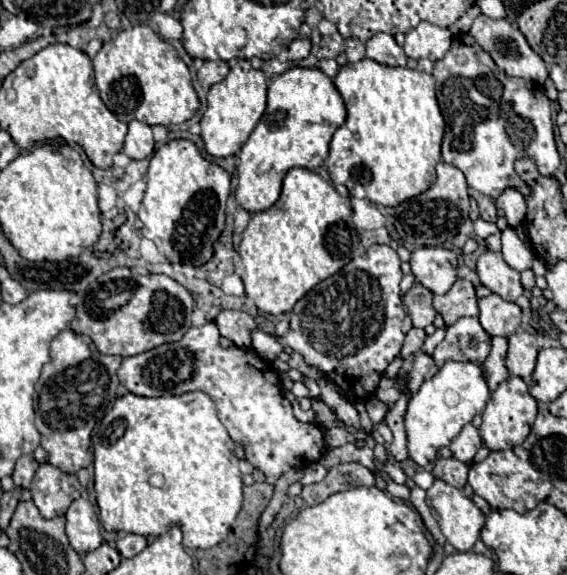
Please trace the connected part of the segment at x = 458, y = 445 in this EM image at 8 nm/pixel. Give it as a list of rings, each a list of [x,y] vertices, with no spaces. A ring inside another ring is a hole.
[[[465,424],[463,430],[459,432],[459,436],[451,442],[449,448],[451,448],[451,452],[453,452],[453,456],[457,460],[471,464],[473,458],[475,458],[475,454],[477,454],[477,450],[481,448],[481,444],[483,442],[481,442],[479,430],[473,424]]]

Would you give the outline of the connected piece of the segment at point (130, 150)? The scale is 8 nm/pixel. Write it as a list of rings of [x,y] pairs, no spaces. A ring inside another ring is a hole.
[[[129,122],[129,132],[125,136],[125,148],[123,152],[133,160],[149,158],[155,152],[155,140],[149,124],[143,122]]]

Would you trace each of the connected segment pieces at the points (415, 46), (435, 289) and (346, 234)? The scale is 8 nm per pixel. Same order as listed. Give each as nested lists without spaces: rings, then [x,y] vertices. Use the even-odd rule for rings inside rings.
[[[421,22],[417,28],[405,34],[403,50],[409,58],[429,58],[429,60],[441,60],[445,52],[451,46],[453,34],[447,28],[439,28],[429,22]]]
[[[417,248],[411,252],[411,270],[433,294],[445,294],[457,280],[457,256],[447,248]]]
[[[291,168],[285,174],[279,200],[271,208],[255,212],[243,232],[245,234],[239,244],[237,272],[243,278],[247,298],[251,298],[261,312],[273,316],[291,312],[295,302],[301,300],[313,286],[339,272],[355,256],[355,250],[359,246],[357,230],[351,220],[349,198],[339,196],[329,180],[323,180],[319,174],[307,168]]]

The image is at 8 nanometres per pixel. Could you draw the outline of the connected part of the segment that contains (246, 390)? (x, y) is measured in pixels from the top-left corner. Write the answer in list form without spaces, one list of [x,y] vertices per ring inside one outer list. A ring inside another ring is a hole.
[[[207,322],[205,326],[199,328],[189,328],[189,332],[173,344],[161,344],[143,354],[123,358],[123,364],[117,372],[119,380],[129,392],[139,396],[175,396],[195,390],[209,394],[217,406],[219,420],[227,428],[231,440],[245,448],[247,462],[267,476],[267,484],[275,484],[279,476],[291,468],[305,468],[313,462],[319,462],[325,454],[325,432],[321,426],[311,422],[303,424],[293,416],[291,404],[285,402],[285,392],[281,386],[279,372],[269,362],[261,360],[251,348],[249,350],[237,346],[223,348],[219,344],[219,338],[221,336],[213,322]]]

